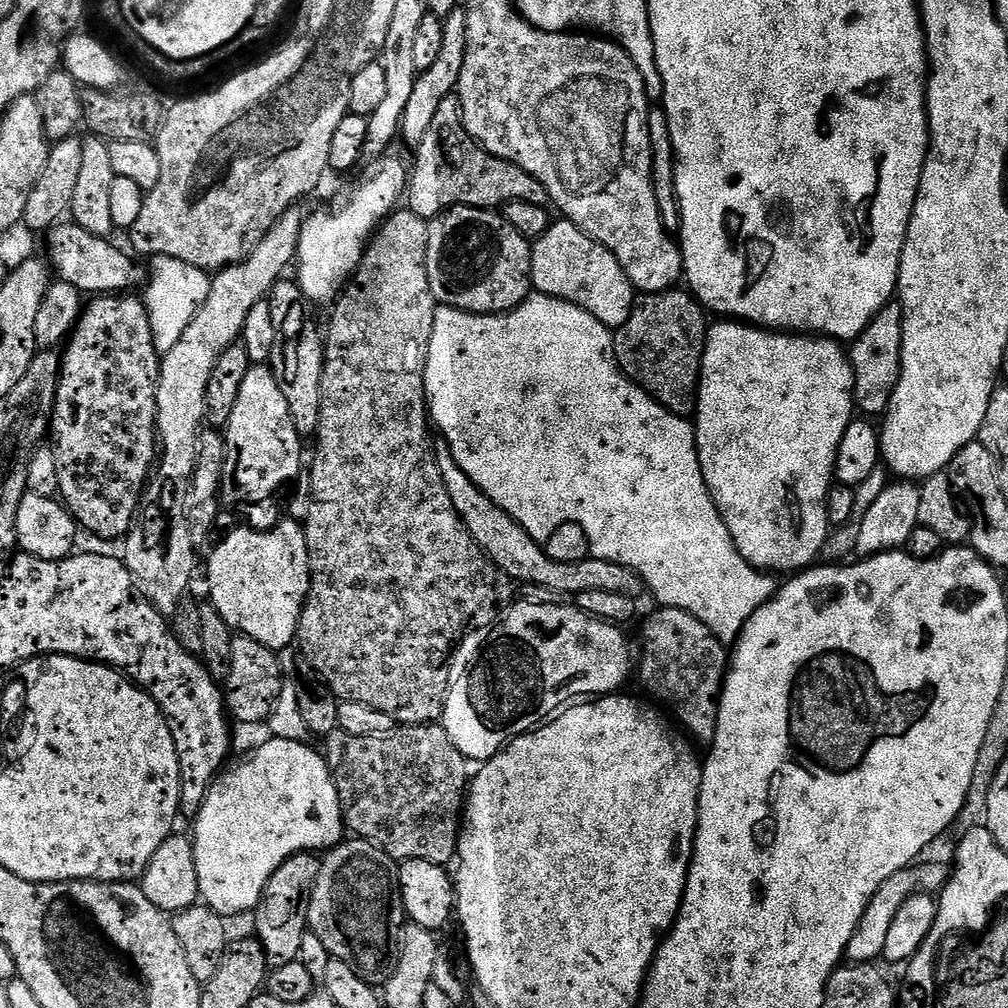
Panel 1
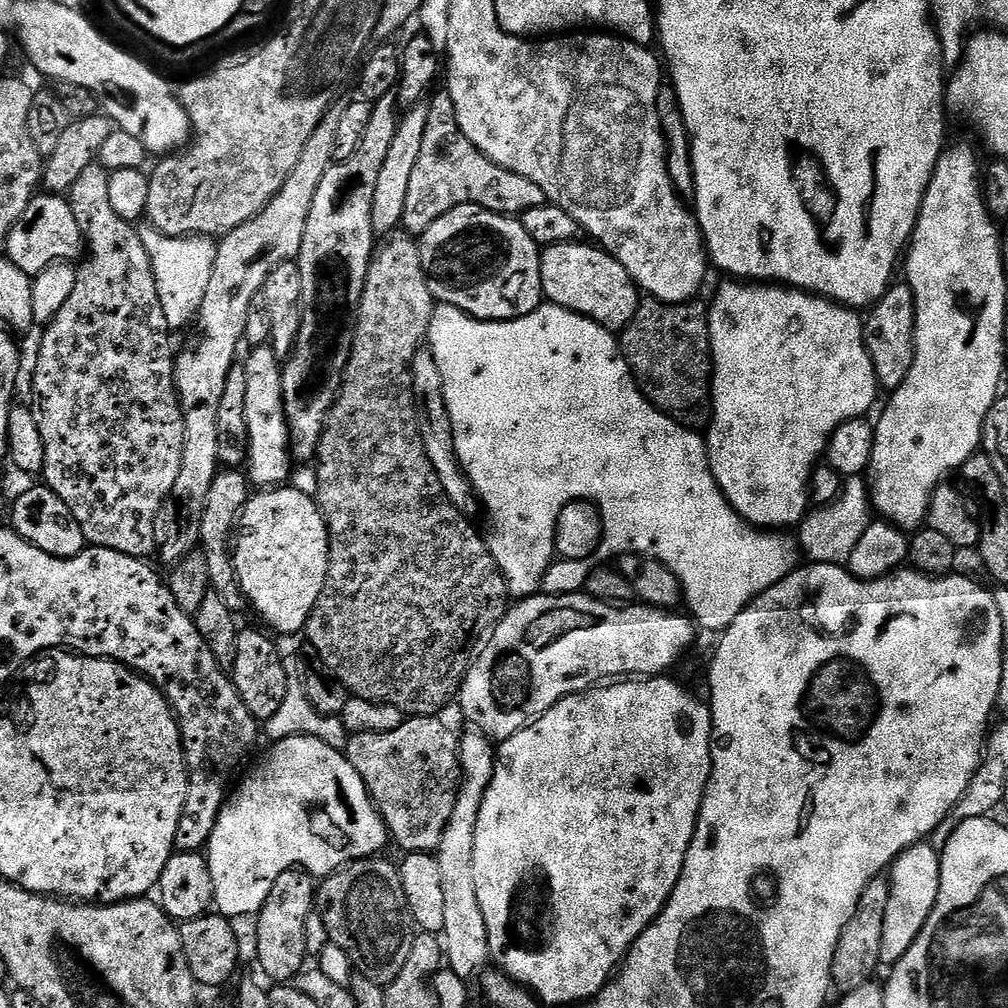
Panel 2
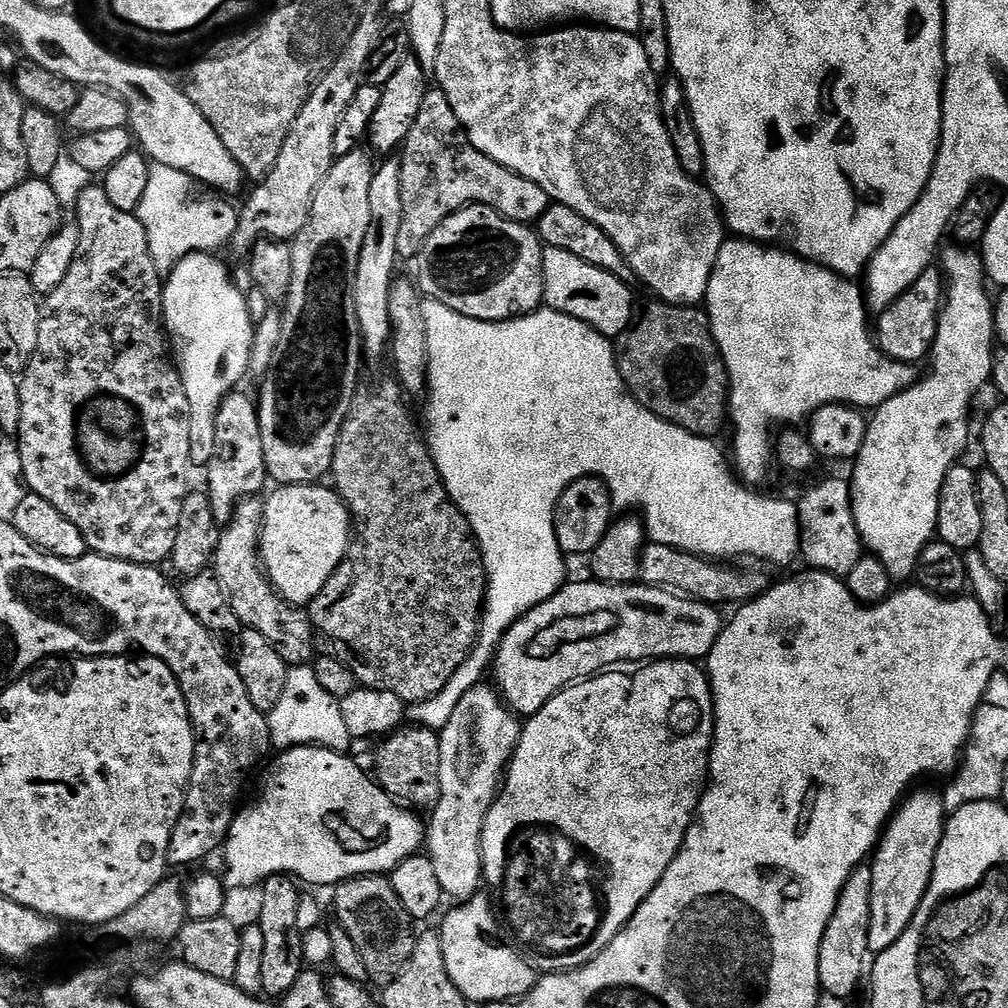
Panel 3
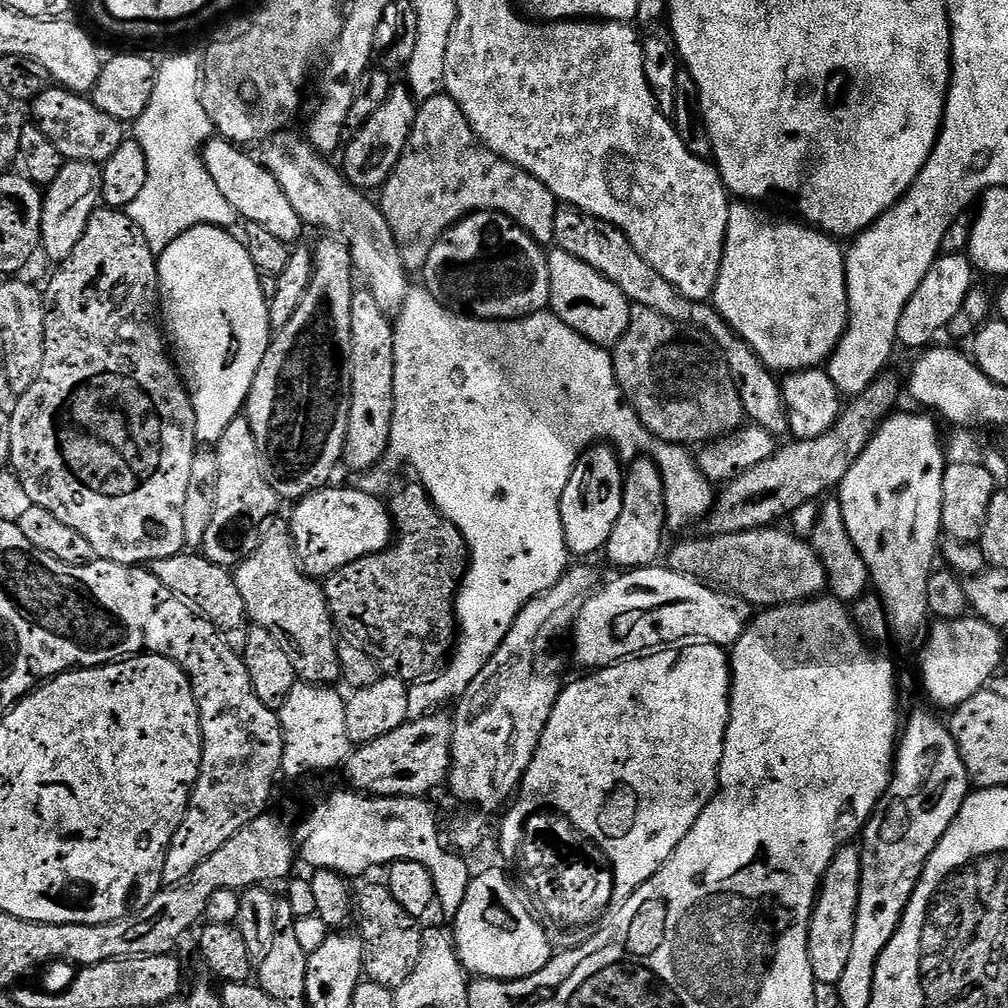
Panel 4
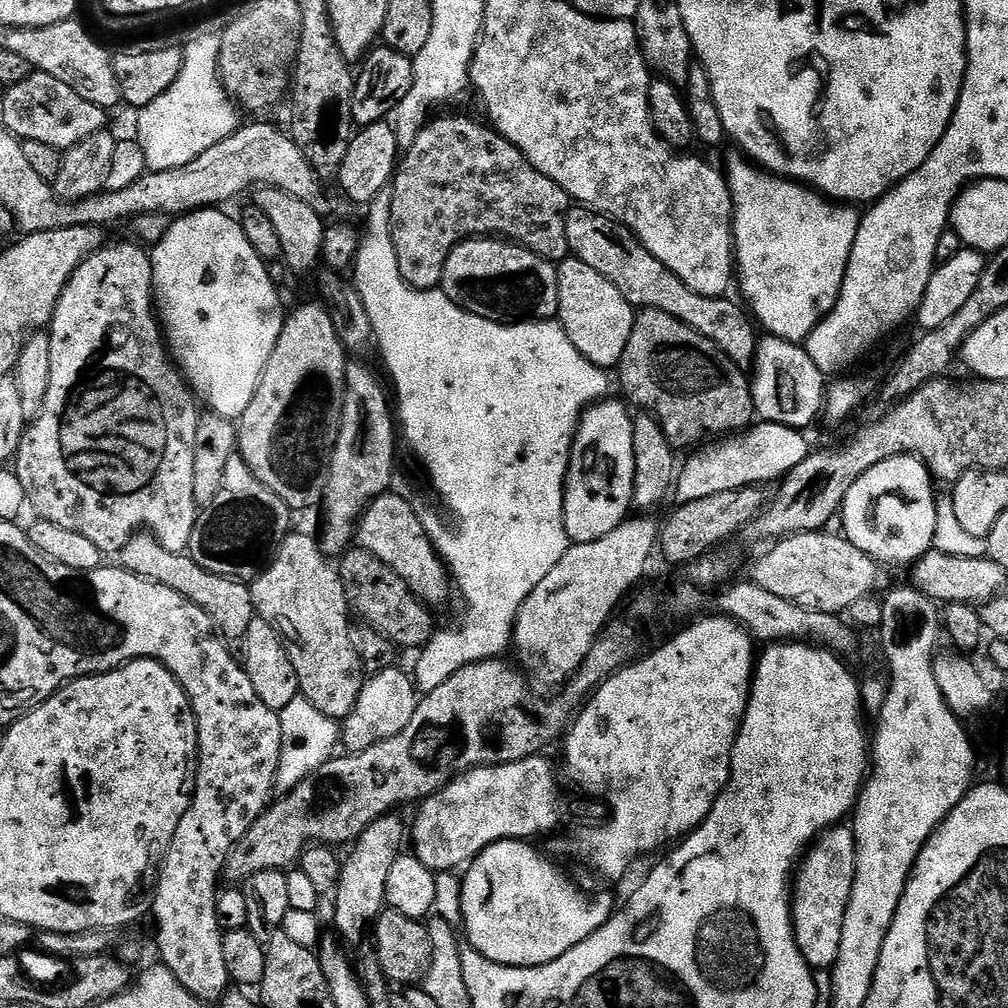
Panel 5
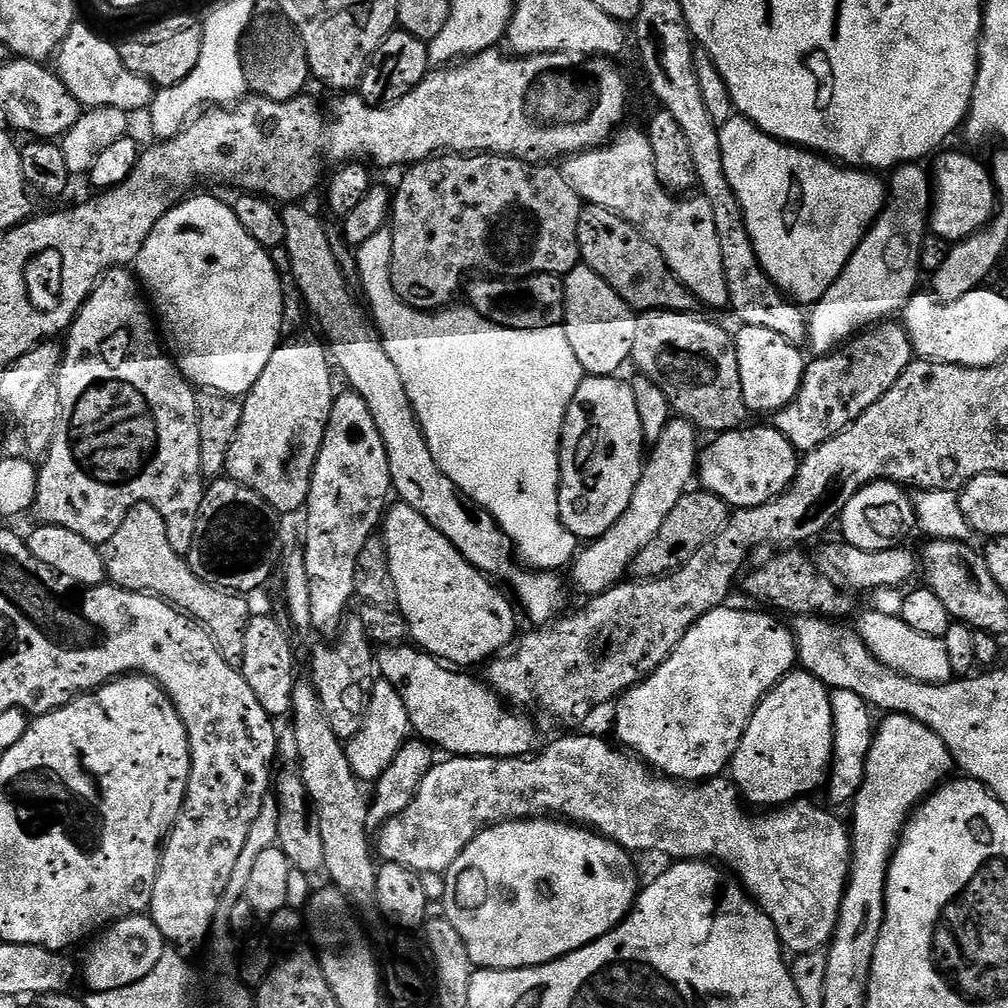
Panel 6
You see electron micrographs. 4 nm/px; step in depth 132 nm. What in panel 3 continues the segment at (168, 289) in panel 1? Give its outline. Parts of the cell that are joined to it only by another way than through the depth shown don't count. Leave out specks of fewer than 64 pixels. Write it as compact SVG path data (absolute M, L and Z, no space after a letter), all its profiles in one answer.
M157 163L151 165L150 182L146 182L146 194L142 196L138 215L150 242L154 266L162 274L173 272L176 264L196 252L215 253L215 248L227 245L236 233L240 221L237 209L224 201L227 199L215 195L192 200L192 188L194 181L182 170Z

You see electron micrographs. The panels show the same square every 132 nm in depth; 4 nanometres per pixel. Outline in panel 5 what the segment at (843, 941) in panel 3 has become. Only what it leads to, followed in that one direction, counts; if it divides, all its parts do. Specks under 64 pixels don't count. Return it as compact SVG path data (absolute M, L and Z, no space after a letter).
M837 826L821 832L795 869L792 929L798 950L813 970L828 970L836 963L838 946L842 946L842 922L846 922L846 906L850 902L850 890L854 890L855 873L856 835L848 826Z

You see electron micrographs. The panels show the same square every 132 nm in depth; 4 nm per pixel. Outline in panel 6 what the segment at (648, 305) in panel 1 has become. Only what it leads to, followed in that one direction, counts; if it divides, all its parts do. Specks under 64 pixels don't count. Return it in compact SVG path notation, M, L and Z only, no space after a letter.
M641 312L634 326L634 350L631 363L639 375L650 378L670 402L677 417L689 420L701 433L733 432L750 413L742 398L742 374L738 374L738 354L733 333L696 312Z

